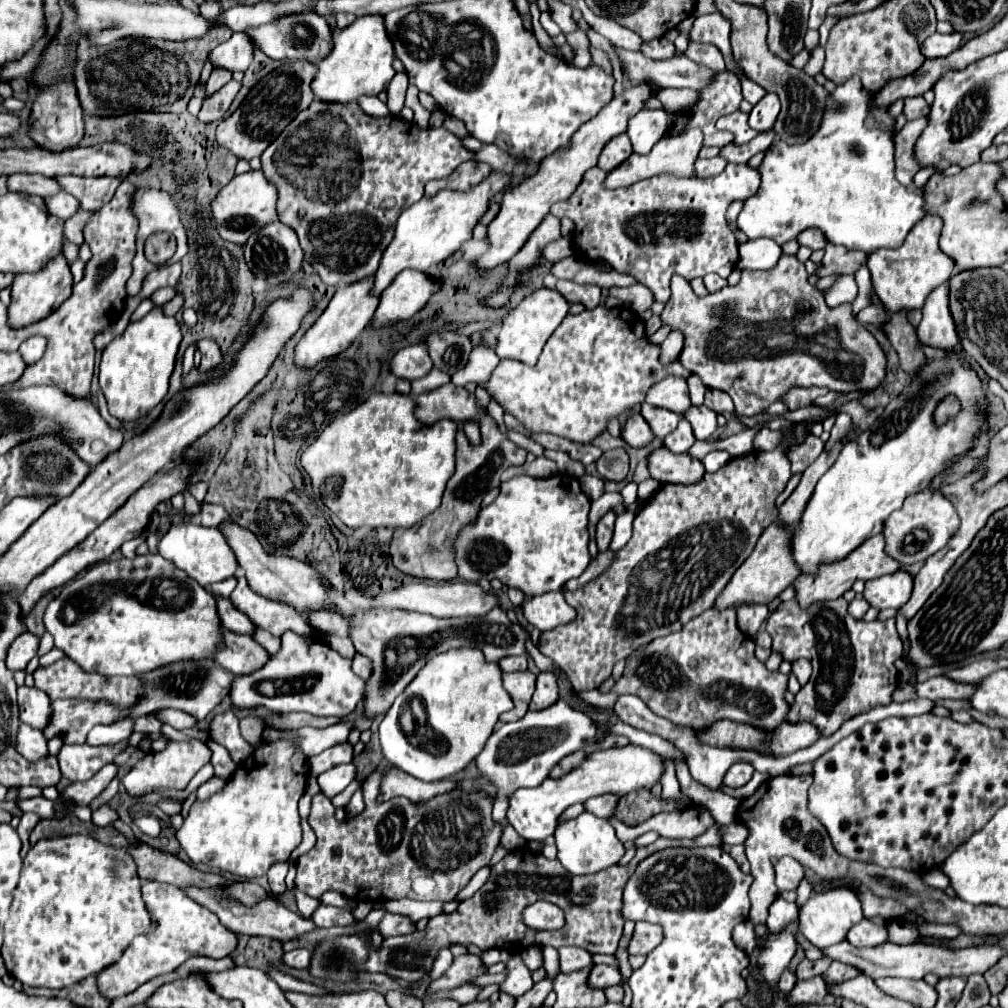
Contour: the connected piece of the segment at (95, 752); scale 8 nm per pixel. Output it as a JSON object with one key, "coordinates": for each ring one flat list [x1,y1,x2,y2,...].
{"coordinates":[[126,740,112,748,108,746,94,748,88,744,62,746,62,750,58,752,58,766,62,770,62,776,72,782,90,780,104,764,110,764,126,748,128,748]]}

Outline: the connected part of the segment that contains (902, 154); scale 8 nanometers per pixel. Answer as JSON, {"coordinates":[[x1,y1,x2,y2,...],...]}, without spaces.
{"coordinates":[[926,116,906,122,906,126,896,134,896,180,902,186,910,186,914,174,920,170,918,162,914,162,914,142,918,134,926,128]]}

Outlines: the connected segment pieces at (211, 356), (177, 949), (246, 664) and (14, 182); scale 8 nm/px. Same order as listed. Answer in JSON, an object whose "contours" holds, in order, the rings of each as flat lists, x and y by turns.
{"contours":[[[204,338,198,342,198,350,202,352,202,362,200,362,200,372,206,372,210,368,216,368,220,364,220,348,212,338]],[[144,882,142,896,147,909,150,909,154,928,148,934,134,938,122,958,98,974,98,988,110,1000,134,992,138,986,160,974,174,972,190,956,208,956,218,960,230,956,238,944,238,936,226,930,214,912,190,900,180,888,160,882]],[[222,630,222,642,214,652,214,660,232,674,240,676,260,670,268,662,268,654,250,636,240,636,230,630]],[[12,174,8,176,6,184,10,192,26,192,36,196,50,196,60,192,60,186,52,178,40,174]]]}

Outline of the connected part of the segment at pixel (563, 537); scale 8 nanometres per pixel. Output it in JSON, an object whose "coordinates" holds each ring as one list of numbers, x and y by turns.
{"coordinates":[[526,474,516,476,500,486,500,496,480,510,478,518,458,532,454,542,454,556,458,566,458,578,478,584,482,578,498,578,508,588,518,588,524,596,538,596,552,590,562,590,570,578,578,578,588,562,588,512,590,500,580,490,580,482,572,476,530,478]]}

